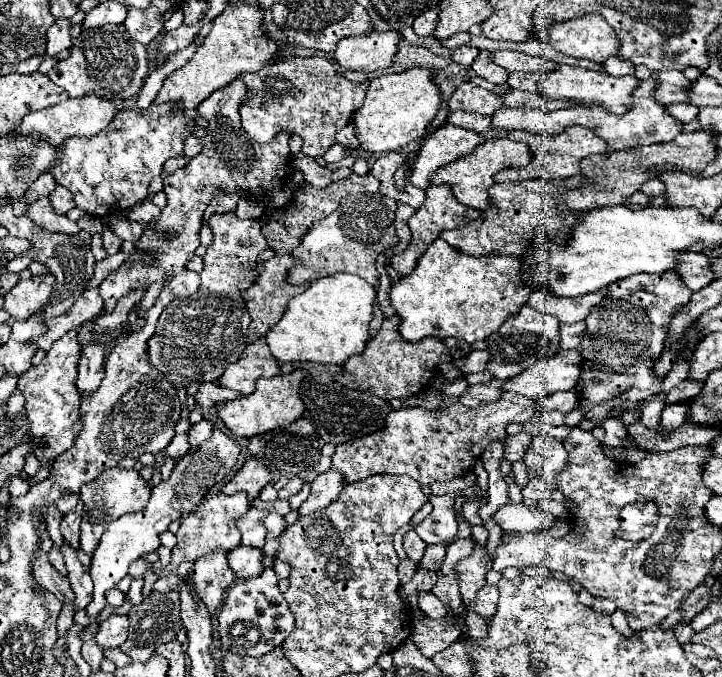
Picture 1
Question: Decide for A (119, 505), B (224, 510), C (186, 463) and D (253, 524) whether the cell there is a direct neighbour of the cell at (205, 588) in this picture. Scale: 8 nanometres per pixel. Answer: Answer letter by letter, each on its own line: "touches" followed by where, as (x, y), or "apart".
A: apart
B: touches (212, 551)
C: apart
D: apart

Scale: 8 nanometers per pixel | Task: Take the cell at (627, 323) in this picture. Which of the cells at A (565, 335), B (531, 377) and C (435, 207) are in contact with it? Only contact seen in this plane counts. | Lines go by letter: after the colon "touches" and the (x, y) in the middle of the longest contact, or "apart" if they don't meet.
A: touches (582, 333)
B: touches (580, 368)
C: apart

